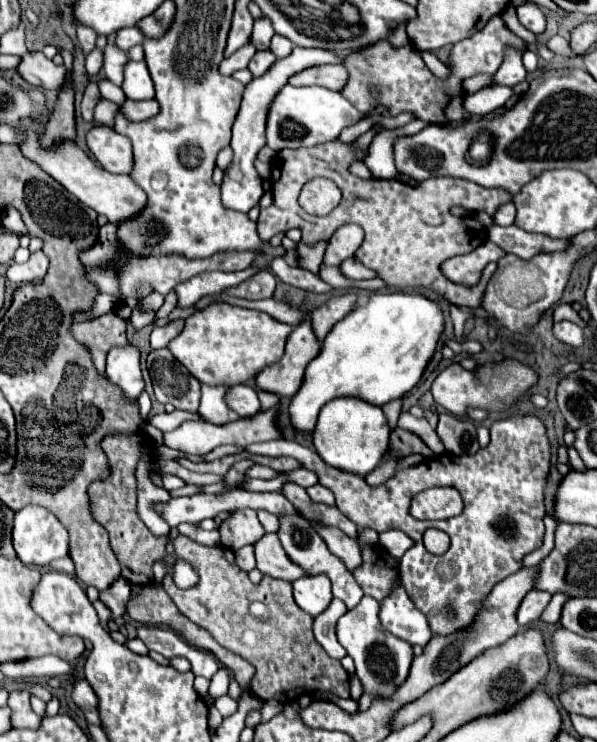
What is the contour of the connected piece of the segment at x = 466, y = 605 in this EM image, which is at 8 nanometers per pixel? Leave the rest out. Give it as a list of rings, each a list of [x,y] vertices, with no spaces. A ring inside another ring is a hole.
[[[511,416],[505,420],[497,420],[491,426],[491,442],[489,446],[481,448],[475,454],[465,454],[465,456],[453,456],[453,454],[441,454],[432,457],[428,462],[421,462],[411,468],[399,470],[389,482],[369,488],[363,478],[351,476],[351,474],[341,474],[335,468],[329,468],[323,464],[323,460],[317,458],[313,450],[307,450],[305,446],[289,440],[269,440],[261,444],[251,444],[247,446],[247,452],[251,454],[263,454],[263,456],[291,456],[301,462],[301,466],[313,474],[317,474],[319,484],[329,488],[335,498],[337,498],[337,508],[357,524],[357,528],[373,528],[379,534],[387,530],[401,530],[405,532],[415,544],[409,548],[409,552],[403,554],[399,562],[399,574],[403,580],[403,586],[413,600],[413,604],[427,616],[429,626],[433,634],[451,634],[455,630],[461,630],[469,626],[471,618],[475,616],[475,610],[479,608],[481,600],[491,592],[491,588],[501,582],[503,578],[515,574],[521,568],[521,560],[525,554],[533,552],[535,548],[541,546],[541,538],[545,532],[543,526],[543,516],[545,516],[545,504],[543,504],[543,484],[549,474],[549,458],[551,458],[551,448],[549,440],[545,434],[545,426],[539,418],[535,416]],[[435,486],[449,486],[455,488],[461,498],[463,498],[463,512],[457,518],[447,518],[447,520],[417,520],[411,516],[411,500],[415,494],[435,488]],[[427,528],[439,528],[451,538],[451,546],[445,554],[437,556],[425,550],[423,546],[423,532]]]

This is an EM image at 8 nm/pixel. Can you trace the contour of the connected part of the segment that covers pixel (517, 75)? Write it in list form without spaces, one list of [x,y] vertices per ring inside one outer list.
[[[507,48],[505,62],[501,68],[491,76],[491,86],[515,86],[525,80],[525,66],[521,64],[521,54],[513,48]]]

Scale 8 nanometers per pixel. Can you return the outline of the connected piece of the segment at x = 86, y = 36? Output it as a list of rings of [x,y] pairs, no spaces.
[[[85,26],[77,28],[77,40],[85,54],[89,54],[95,48],[95,38],[97,38],[97,34],[91,28],[85,28]]]

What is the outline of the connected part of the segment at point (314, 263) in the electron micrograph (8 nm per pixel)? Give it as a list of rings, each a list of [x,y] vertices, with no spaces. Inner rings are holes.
[[[299,242],[299,246],[297,246],[297,266],[303,268],[303,270],[309,270],[313,274],[319,274],[319,266],[321,266],[321,260],[323,260],[325,246],[327,244],[321,242],[319,246],[309,248],[303,242]]]

